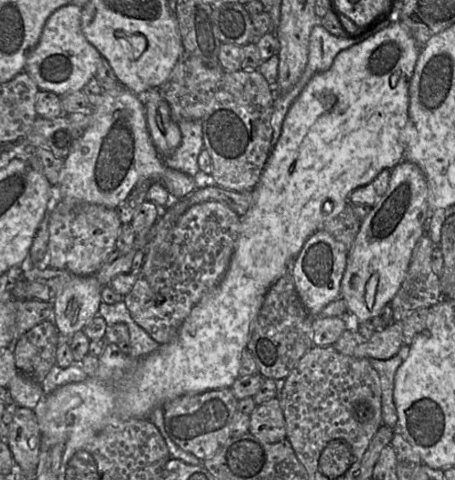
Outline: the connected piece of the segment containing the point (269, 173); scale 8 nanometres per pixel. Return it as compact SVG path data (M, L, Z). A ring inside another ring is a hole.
M397 17L357 41L358 42L354 46L345 49L336 55L329 70L315 74L290 106L283 122L281 135L275 146L272 148L263 172L261 173L261 178L257 185L250 191L253 197L253 204L246 214L239 217L239 228L234 251L231 256L229 267L221 282L192 308L189 316L181 325L177 335L169 342L160 344L156 350L137 360L131 358L128 354L122 353L116 344L107 343L104 346L102 353L98 356L99 368L95 378L86 378L82 382L68 383L56 388L53 392L44 395L33 410L39 425L41 436L57 439L60 443L64 444L67 440L73 440L73 442L85 442L92 438L106 425L106 419L109 417L118 417L121 420L128 420L130 418L148 419L149 415L155 408L163 407L167 401L188 393L200 393L212 389L231 387L237 377L239 377L241 353L247 345L249 333L252 330L252 323L255 321L263 305L265 295L269 288L284 275L288 273L291 274L291 264L299 255L306 240L316 231L321 230L324 222L335 218L343 211L347 203L349 203L348 197L353 190L370 183L384 169L391 170L404 159L402 130L408 117L409 85L421 48L417 45L409 30ZM393 75L398 75L398 81L395 87L390 86L390 79ZM326 201L331 201L332 203L332 210L328 214L324 214L323 212L323 204Z

